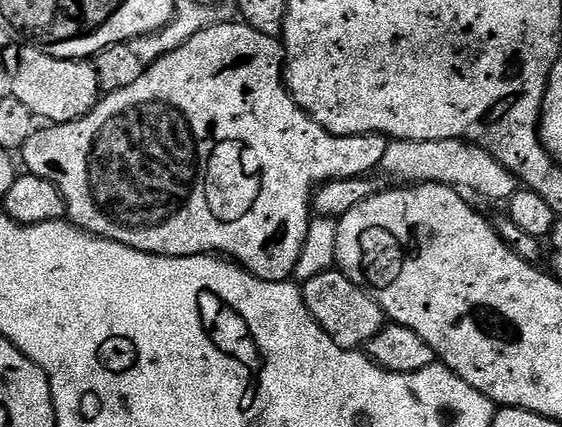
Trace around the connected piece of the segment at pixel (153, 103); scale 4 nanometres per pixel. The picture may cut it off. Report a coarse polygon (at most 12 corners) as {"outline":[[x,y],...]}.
{"outline":[[213,22],[24,143],[91,236],[292,276],[330,134]]}

